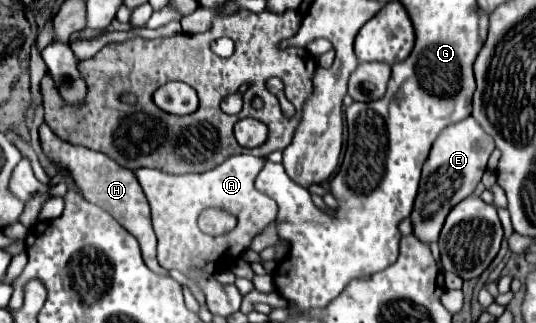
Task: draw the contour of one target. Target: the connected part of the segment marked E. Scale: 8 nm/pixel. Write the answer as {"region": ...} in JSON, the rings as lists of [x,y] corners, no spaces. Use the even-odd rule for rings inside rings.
{"region":[[[473,116],[447,126],[437,136],[429,152],[429,158],[423,164],[421,184],[415,198],[415,208],[411,212],[413,234],[419,240],[435,242],[439,238],[439,232],[443,228],[443,222],[449,210],[461,200],[465,200],[467,196],[471,196],[475,186],[481,182],[481,176],[487,168],[487,158],[493,150],[495,150],[495,144],[491,136],[479,126],[479,122]]]}

